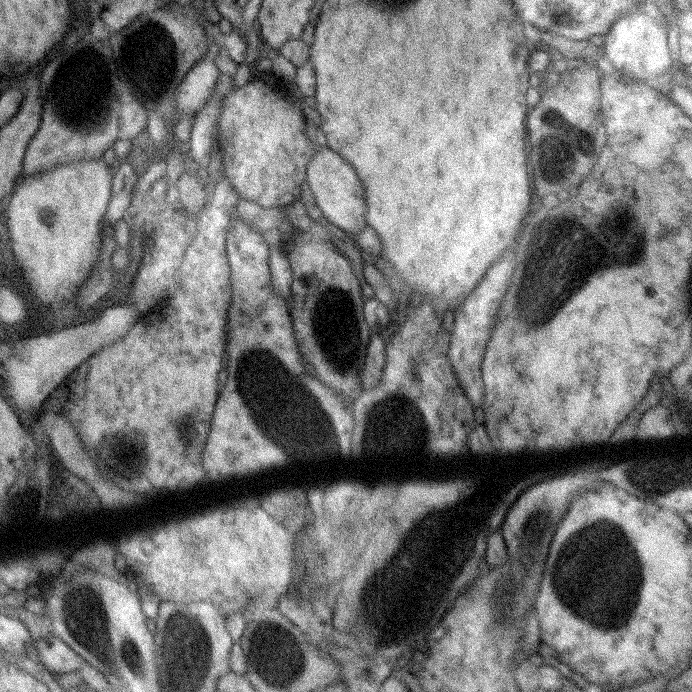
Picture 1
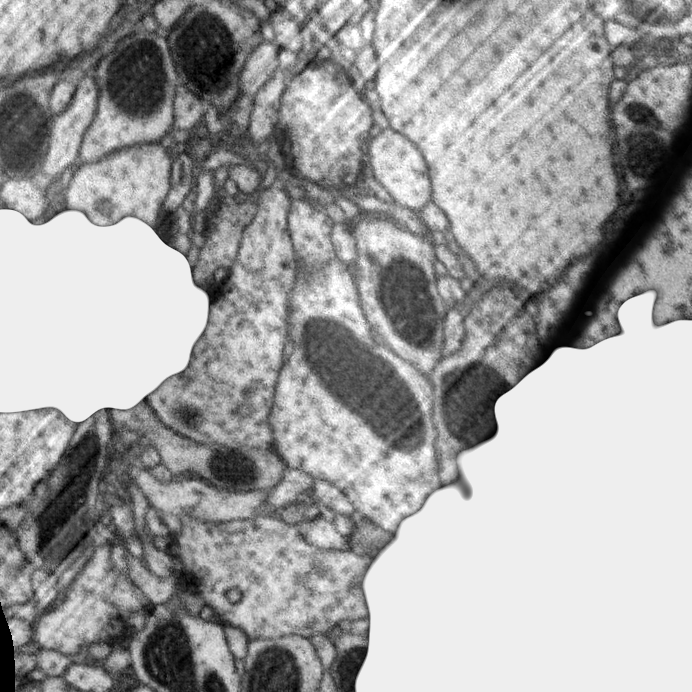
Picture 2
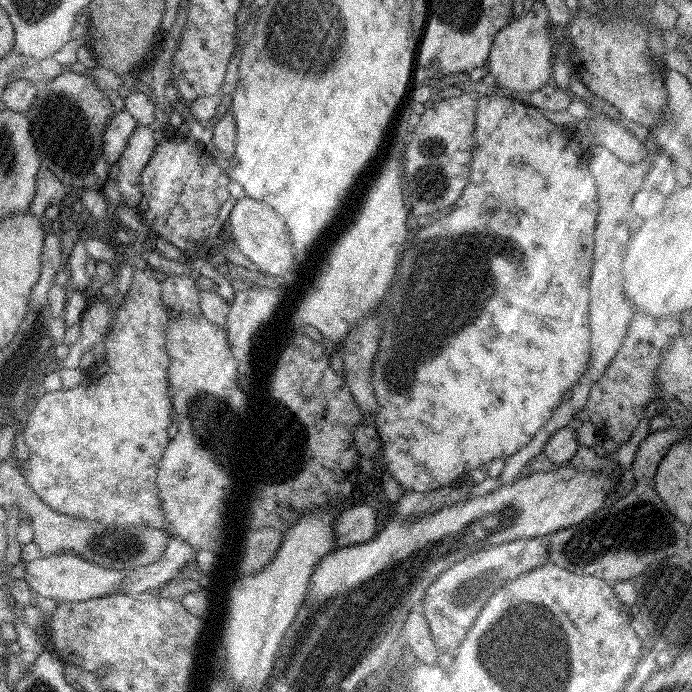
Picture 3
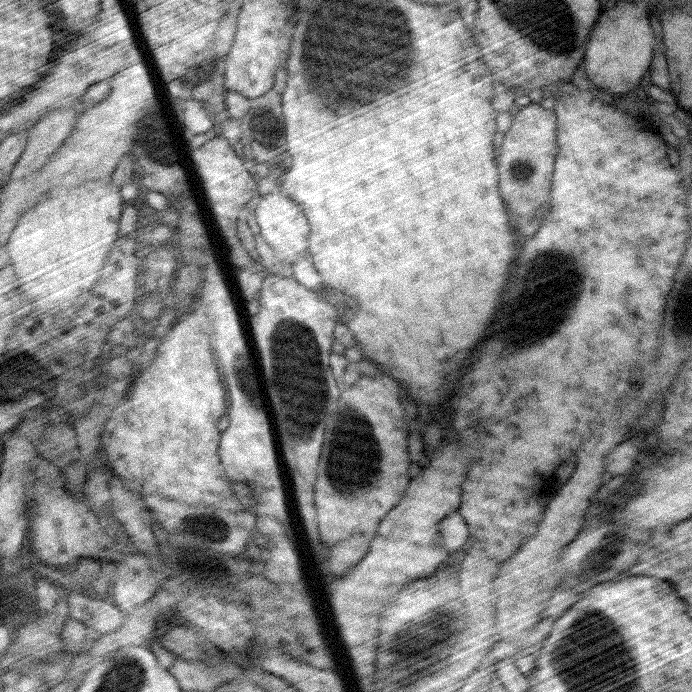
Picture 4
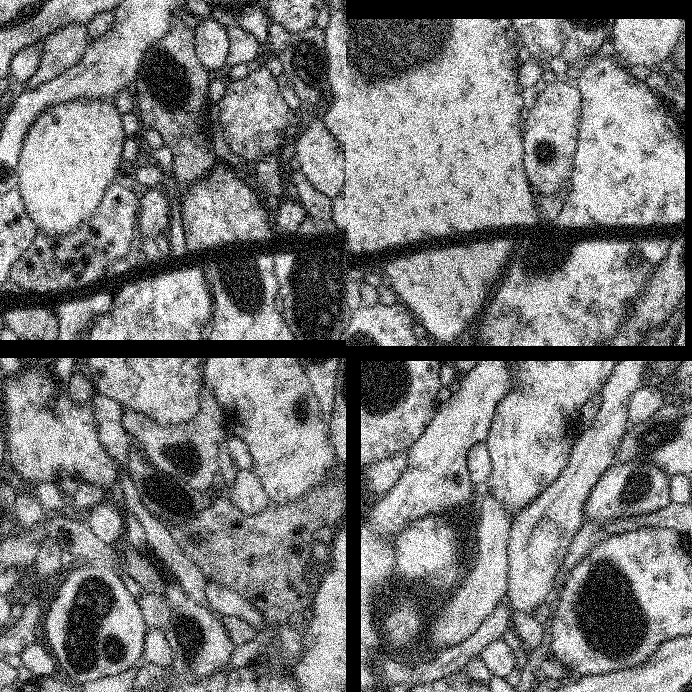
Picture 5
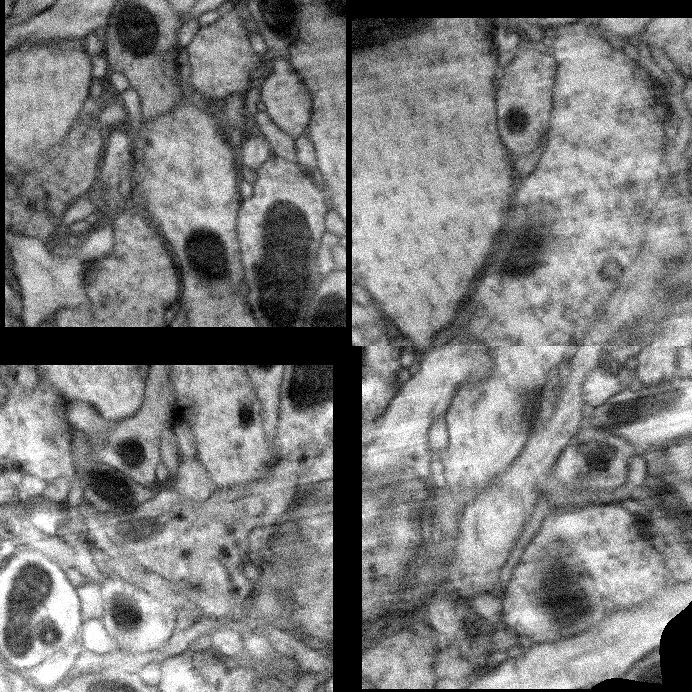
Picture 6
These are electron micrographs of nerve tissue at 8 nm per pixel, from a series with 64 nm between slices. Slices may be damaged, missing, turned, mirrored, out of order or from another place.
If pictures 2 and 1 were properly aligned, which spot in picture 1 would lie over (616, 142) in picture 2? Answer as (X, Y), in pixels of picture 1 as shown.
(529, 147)

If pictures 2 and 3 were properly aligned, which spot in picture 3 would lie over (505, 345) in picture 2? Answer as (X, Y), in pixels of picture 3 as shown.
(306, 385)

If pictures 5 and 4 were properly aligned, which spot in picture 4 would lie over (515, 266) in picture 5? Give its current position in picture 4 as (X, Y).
(502, 331)

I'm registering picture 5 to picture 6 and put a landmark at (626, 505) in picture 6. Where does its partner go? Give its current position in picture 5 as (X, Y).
(671, 525)

